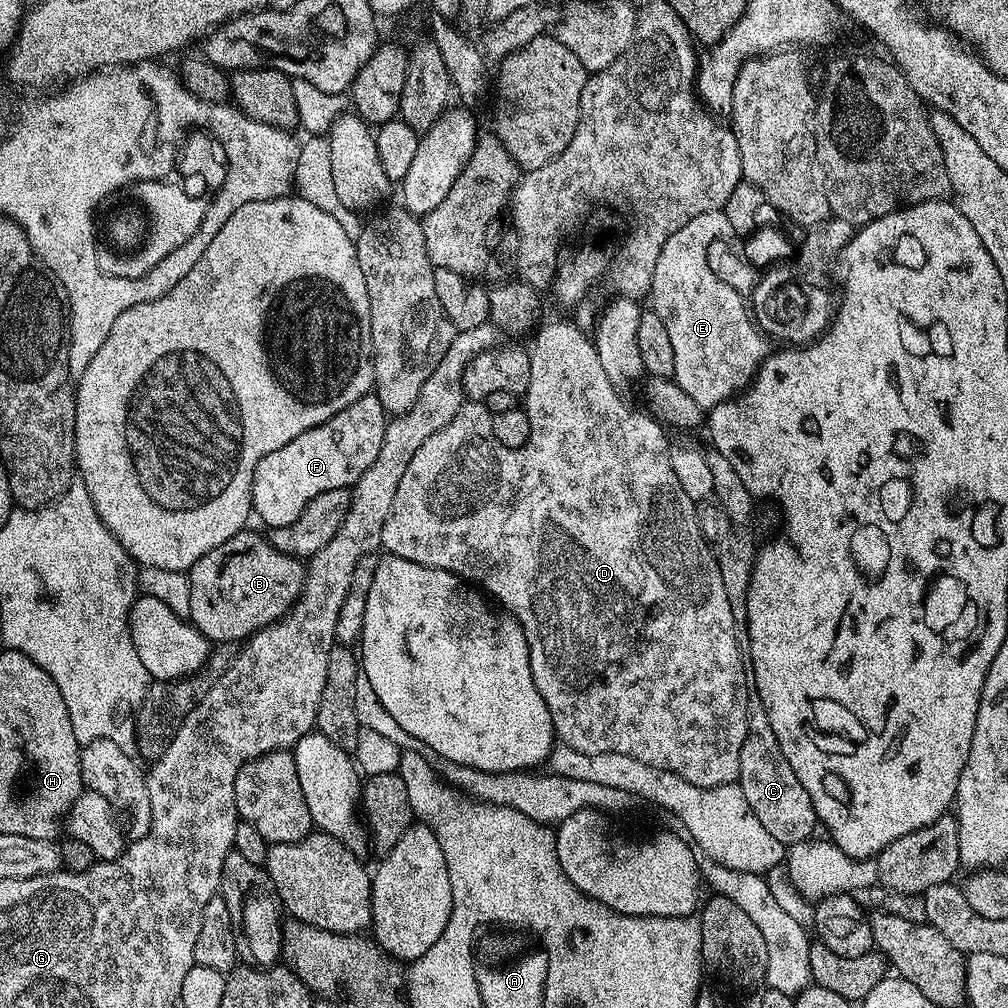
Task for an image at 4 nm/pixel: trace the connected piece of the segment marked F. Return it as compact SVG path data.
M374 394L350 402L346 410L338 410L334 418L298 434L294 442L286 442L282 450L274 450L256 464L252 483L252 510L269 529L290 526L302 510L318 494L326 490L352 488L378 458L389 417L382 402Z

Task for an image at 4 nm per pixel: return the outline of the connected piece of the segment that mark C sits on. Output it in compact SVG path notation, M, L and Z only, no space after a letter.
M755 694L748 698L748 725L746 742L742 742L738 783L758 822L762 822L762 826L766 826L766 830L774 834L778 842L791 846L809 839L815 833L812 831L818 828L818 821L814 802L810 802L810 794L802 790L802 782L798 782L794 770L790 770L790 762L786 762L786 754L782 754L782 746L778 746L778 738L774 738L770 718Z

